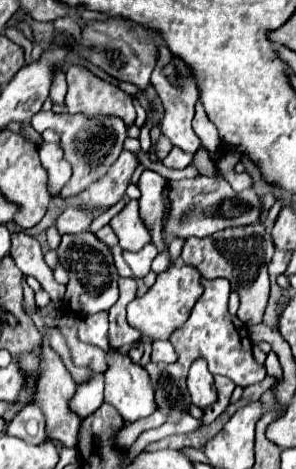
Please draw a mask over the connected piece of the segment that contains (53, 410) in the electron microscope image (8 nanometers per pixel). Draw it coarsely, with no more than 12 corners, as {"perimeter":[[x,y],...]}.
{"perimeter":[[45,346],[37,404],[47,434],[75,448],[81,418],[69,412],[75,382],[61,358]]}

